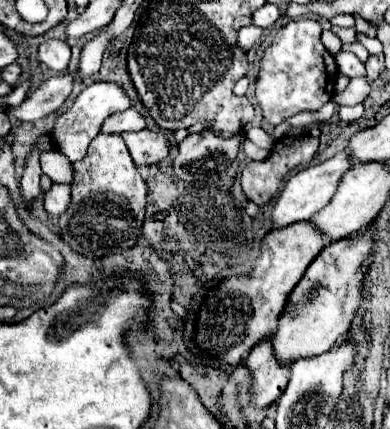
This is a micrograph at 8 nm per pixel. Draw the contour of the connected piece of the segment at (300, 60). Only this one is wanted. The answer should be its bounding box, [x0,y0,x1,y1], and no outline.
[255,18,335,126]

